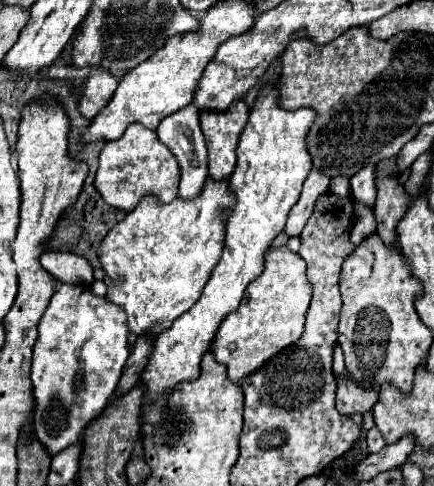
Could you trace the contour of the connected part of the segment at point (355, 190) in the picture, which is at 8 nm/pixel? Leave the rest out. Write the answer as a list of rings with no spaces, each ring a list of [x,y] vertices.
[[[367,166],[367,170],[359,170],[351,178],[351,194],[357,202],[373,208],[377,200],[377,188],[375,188],[375,174],[373,166]]]

